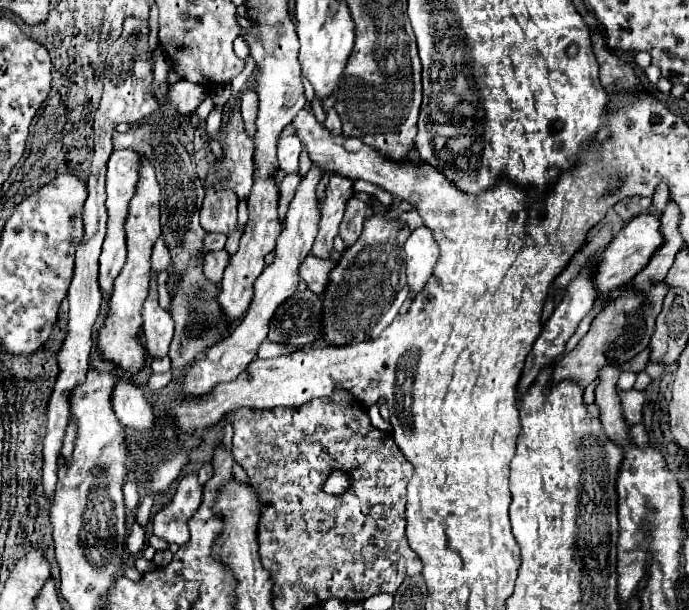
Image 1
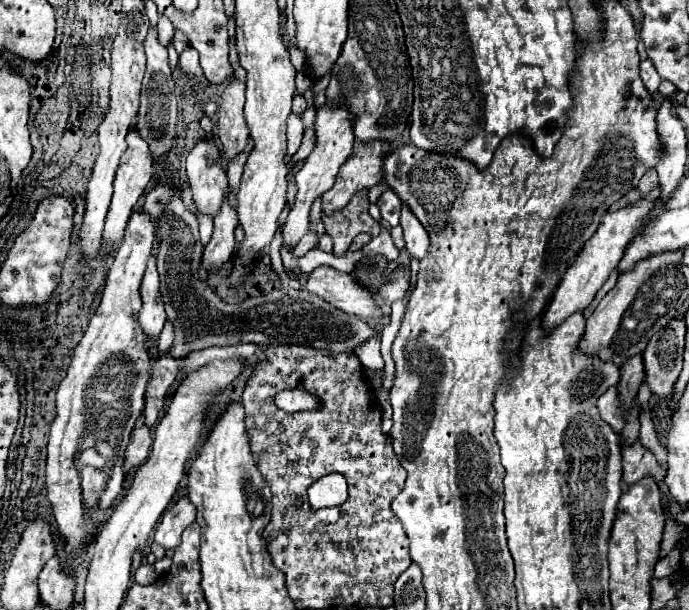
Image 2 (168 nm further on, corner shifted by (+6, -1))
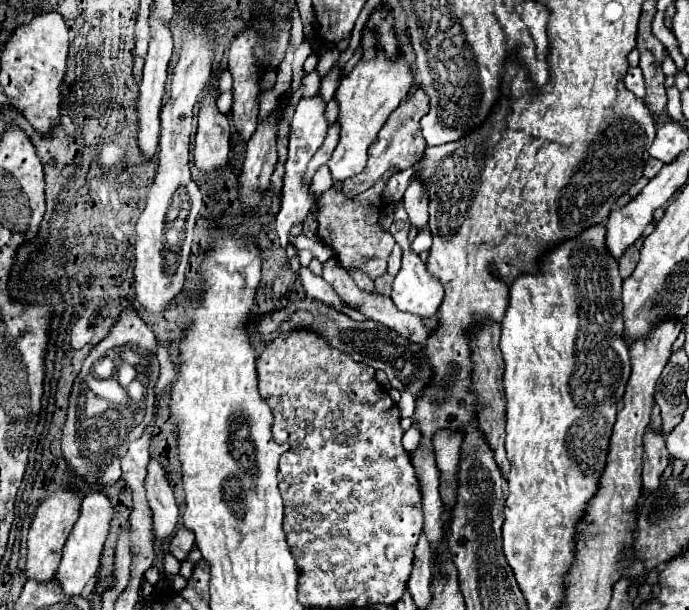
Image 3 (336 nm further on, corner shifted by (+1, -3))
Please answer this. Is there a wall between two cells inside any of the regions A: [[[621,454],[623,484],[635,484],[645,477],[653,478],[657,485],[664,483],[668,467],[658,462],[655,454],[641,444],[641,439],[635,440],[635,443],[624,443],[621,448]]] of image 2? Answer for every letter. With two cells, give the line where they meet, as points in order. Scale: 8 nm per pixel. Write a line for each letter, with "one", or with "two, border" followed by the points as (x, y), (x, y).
A: one

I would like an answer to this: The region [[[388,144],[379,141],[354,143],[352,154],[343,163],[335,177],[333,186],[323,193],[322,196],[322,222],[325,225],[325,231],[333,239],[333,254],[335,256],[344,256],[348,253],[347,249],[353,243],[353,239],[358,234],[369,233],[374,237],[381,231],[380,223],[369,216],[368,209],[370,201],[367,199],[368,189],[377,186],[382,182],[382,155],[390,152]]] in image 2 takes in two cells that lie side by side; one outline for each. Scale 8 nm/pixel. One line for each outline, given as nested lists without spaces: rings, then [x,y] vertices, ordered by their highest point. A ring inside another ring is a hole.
[[[379,141],[354,143],[352,154],[343,163],[333,186],[323,193],[322,212],[333,215],[349,204],[358,192],[382,182],[382,155],[390,152],[388,144]]]
[[[368,189],[358,192],[343,209],[333,215],[322,215],[325,231],[333,239],[333,254],[344,256],[358,234],[369,233],[374,237],[381,231],[380,223],[369,216],[370,201],[367,199]]]

